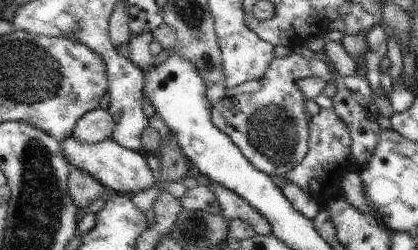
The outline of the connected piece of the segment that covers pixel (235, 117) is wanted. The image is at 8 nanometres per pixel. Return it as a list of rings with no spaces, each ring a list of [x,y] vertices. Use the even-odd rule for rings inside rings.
[[[292,52],[286,57],[274,57],[268,69],[261,78],[262,87],[254,93],[239,93],[231,98],[225,97],[217,104],[212,105],[211,122],[222,133],[225,133],[235,146],[245,155],[245,158],[256,168],[272,178],[279,178],[293,170],[303,160],[308,151],[308,138],[310,135],[310,118],[306,109],[304,94],[301,92],[299,82],[307,77],[327,77],[329,67],[324,61],[306,60],[302,55]]]

